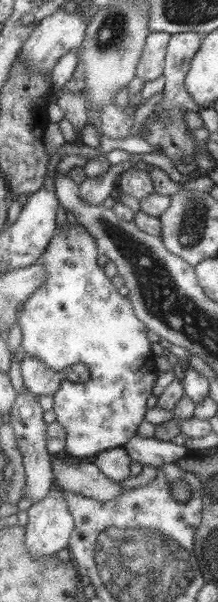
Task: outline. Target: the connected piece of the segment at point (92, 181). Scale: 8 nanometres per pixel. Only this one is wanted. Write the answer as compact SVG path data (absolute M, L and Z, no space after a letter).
M129 154L130 159L111 165L104 175L98 177L86 177L86 179L78 184L78 193L80 199L87 204L102 205L103 201L110 197L110 193L116 188L115 178L129 166L139 161L136 154Z

